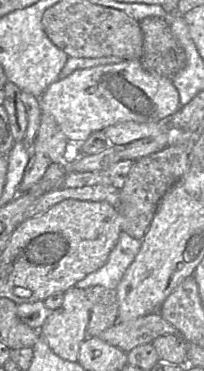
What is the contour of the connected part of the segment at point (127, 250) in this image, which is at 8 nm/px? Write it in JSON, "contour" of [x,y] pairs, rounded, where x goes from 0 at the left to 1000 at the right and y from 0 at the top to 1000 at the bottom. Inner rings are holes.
{"contour":[[[593,625],[578,650],[539,679],[520,709],[373,763],[368,774],[422,779],[490,771],[569,782],[613,730],[657,704],[691,668],[691,647]]]}

